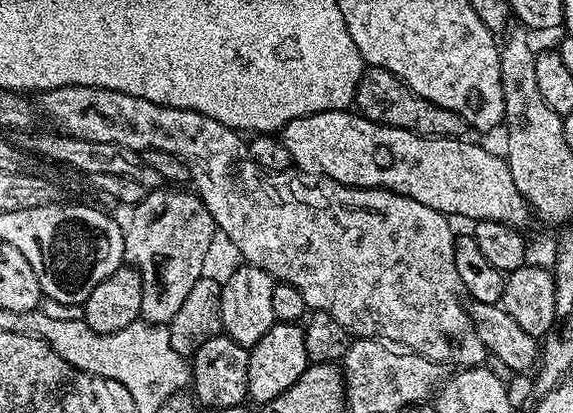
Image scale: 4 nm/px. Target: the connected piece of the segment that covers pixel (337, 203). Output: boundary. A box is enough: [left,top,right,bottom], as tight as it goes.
[39,86,488,368]

